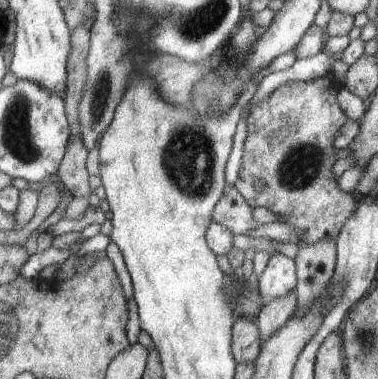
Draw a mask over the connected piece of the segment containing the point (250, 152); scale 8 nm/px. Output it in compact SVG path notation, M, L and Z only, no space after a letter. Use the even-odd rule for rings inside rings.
M332 75L315 79L315 81L291 81L283 84L273 95L255 105L247 116L248 135L245 141L243 167L239 171L239 179L235 187L247 199L254 209L265 207L285 219L285 223L295 227L301 233L303 244L315 244L325 239L337 239L347 219L351 219L359 207L355 195L348 194L339 187L339 181L331 167L336 163L336 140L339 129L347 123L348 117L339 105L341 86ZM255 181L265 182L262 189L255 187Z

